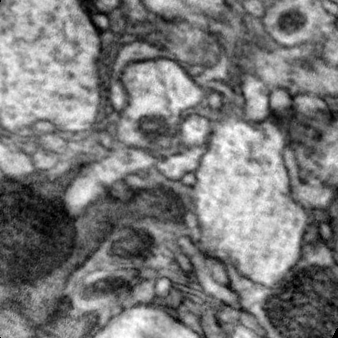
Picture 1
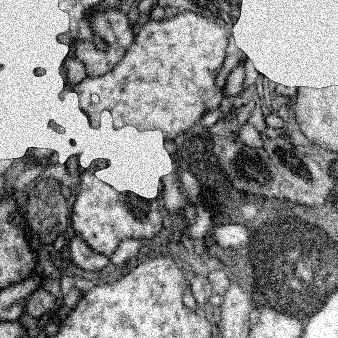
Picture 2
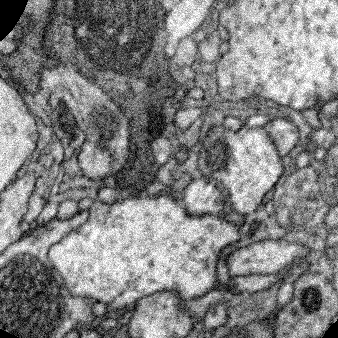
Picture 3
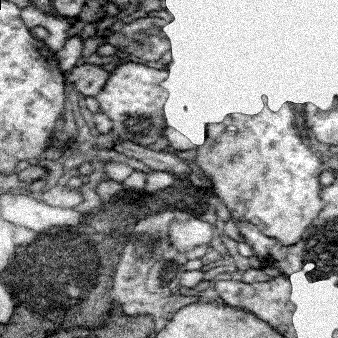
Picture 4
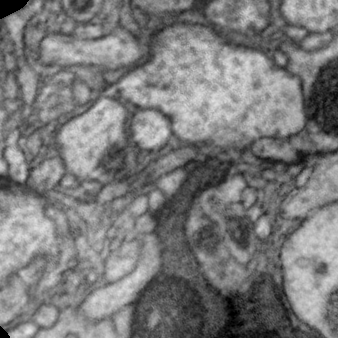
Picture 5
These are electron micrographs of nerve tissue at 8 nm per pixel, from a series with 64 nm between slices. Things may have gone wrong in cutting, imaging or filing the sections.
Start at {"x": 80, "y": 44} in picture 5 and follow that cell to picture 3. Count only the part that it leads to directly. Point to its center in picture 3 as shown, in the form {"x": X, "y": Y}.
{"x": 269, "y": 255}

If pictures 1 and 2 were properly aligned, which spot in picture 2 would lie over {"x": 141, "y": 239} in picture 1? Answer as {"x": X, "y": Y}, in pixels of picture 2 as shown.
{"x": 244, "y": 161}

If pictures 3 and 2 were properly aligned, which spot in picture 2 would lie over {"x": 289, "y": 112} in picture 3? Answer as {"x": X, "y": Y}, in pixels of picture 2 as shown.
{"x": 97, "y": 281}

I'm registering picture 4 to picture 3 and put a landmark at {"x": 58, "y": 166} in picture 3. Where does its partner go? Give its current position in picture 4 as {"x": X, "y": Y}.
{"x": 208, "y": 273}

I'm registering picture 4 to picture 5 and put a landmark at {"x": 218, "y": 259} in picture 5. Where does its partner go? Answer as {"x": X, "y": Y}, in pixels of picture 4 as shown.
{"x": 136, "y": 266}

